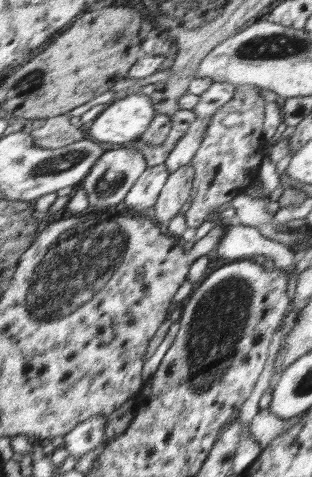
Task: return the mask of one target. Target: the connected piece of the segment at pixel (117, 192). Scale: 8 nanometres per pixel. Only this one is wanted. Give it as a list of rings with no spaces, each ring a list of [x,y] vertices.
[[[113,147],[103,153],[82,180],[82,189],[87,193],[89,209],[120,210],[129,189],[146,168],[144,154],[135,147]]]

